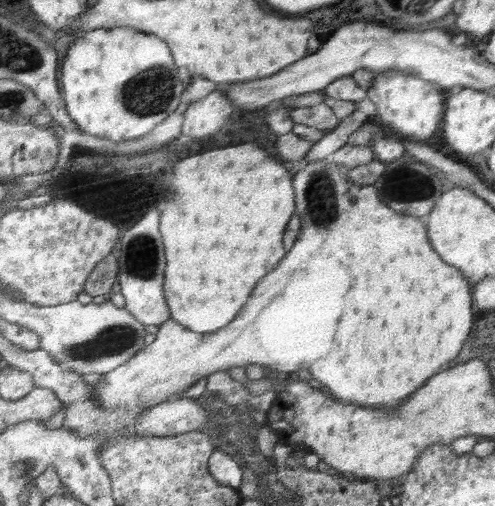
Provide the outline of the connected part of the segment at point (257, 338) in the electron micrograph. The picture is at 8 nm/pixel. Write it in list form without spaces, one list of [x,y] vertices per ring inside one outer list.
[[[324,160],[312,161],[302,168],[296,169],[294,192],[296,192],[296,214],[299,216],[302,226],[300,236],[296,238],[290,254],[286,254],[286,262],[282,262],[282,266],[278,266],[278,270],[274,270],[274,274],[270,274],[270,278],[266,278],[266,282],[262,282],[262,286],[258,286],[258,290],[254,290],[254,298],[250,298],[250,306],[246,306],[246,310],[241,310],[242,314],[238,313],[237,318],[226,325],[224,329],[214,333],[194,332],[172,318],[159,325],[156,338],[151,344],[146,345],[145,349],[140,350],[126,364],[114,369],[112,373],[104,375],[104,379],[100,379],[100,382],[94,385],[94,395],[97,396],[98,403],[102,403],[102,407],[106,407],[110,411],[116,407],[124,407],[130,411],[138,407],[146,407],[146,405],[174,401],[176,395],[189,390],[197,380],[208,377],[217,370],[239,366],[252,370],[256,365],[263,364],[279,370],[285,376],[295,376],[297,370],[306,368],[312,377],[321,383],[322,389],[328,390],[328,393],[334,398],[352,405],[390,412],[390,410],[400,409],[410,396],[413,396],[438,375],[444,364],[448,364],[450,360],[454,360],[458,356],[464,340],[468,338],[468,334],[472,330],[472,320],[474,320],[470,286],[468,286],[468,280],[460,274],[460,269],[447,263],[432,248],[433,245],[428,242],[428,234],[426,234],[428,226],[423,220],[417,216],[394,212],[386,204],[380,202],[377,188],[374,185],[354,184],[348,178],[344,167],[332,162],[327,163]]]

